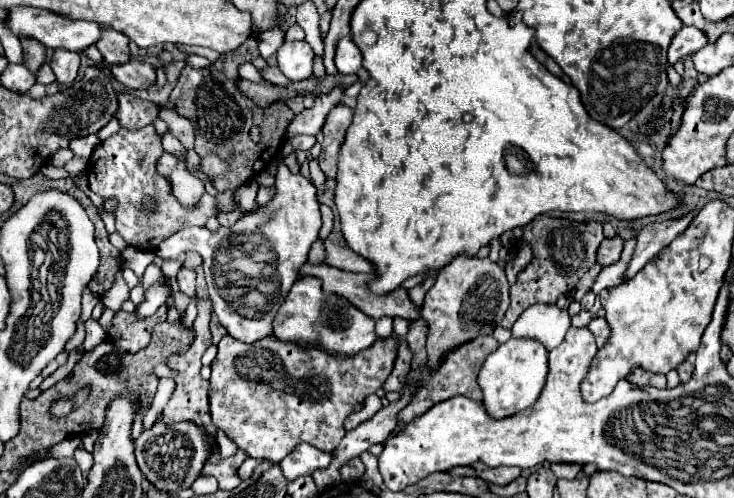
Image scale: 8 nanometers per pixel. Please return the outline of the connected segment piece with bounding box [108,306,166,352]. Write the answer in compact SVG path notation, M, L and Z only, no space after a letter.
M162 306L150 318L136 318L136 314L116 312L112 330L108 334L108 342L112 342L114 346L118 346L126 352L138 352L140 348L144 348L150 342L152 328L164 320L166 320L166 306Z

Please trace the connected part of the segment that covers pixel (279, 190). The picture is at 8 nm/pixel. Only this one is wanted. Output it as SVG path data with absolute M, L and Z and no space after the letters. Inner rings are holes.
M282 162L276 174L276 192L272 200L254 212L238 218L230 228L210 232L206 228L182 228L154 250L162 260L176 258L178 252L196 250L204 260L208 294L214 302L214 314L226 332L240 342L256 342L272 334L272 320L282 306L288 290L296 282L298 268L306 262L310 246L318 240L320 210L316 186L302 174L292 174ZM232 256L248 256L262 268L250 268L242 276L232 276Z

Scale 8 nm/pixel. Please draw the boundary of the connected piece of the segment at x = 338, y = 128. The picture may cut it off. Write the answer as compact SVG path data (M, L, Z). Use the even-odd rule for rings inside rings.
M338 104L330 110L326 122L324 122L324 142L322 142L322 152L320 152L320 168L326 174L326 178L334 178L336 176L336 158L338 158L338 150L340 144L344 142L346 130L352 124L352 108Z

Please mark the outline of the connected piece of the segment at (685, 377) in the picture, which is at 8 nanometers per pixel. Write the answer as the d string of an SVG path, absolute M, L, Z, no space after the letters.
M690 354L690 356L686 358L686 362L682 362L676 370L678 370L680 382L682 382L682 384L684 384L684 382L688 382L688 380L692 378L692 372L694 372L694 354Z

